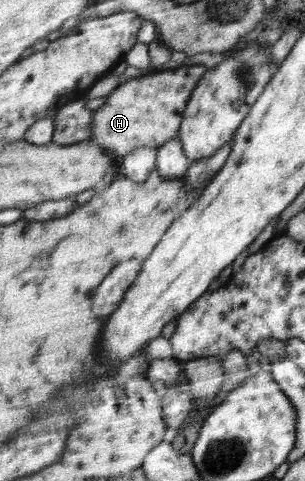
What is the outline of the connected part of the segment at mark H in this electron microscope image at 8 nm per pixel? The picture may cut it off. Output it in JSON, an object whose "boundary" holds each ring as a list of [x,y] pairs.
{"boundary":[[[188,63],[167,67],[152,74],[128,78],[106,96],[104,104],[95,110],[89,140],[116,159],[125,157],[140,146],[158,148],[179,133],[190,95],[206,72],[203,65]]]}

